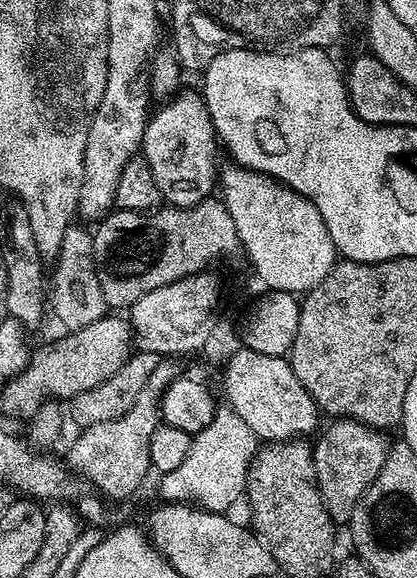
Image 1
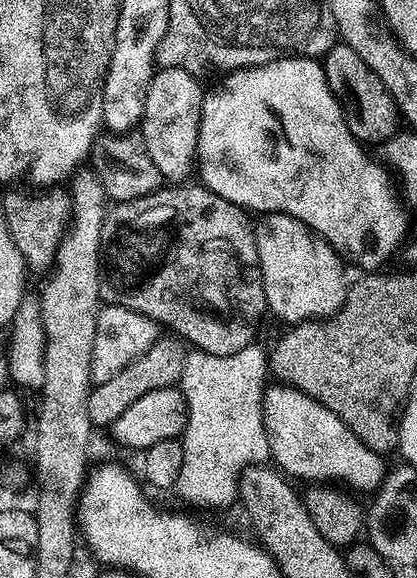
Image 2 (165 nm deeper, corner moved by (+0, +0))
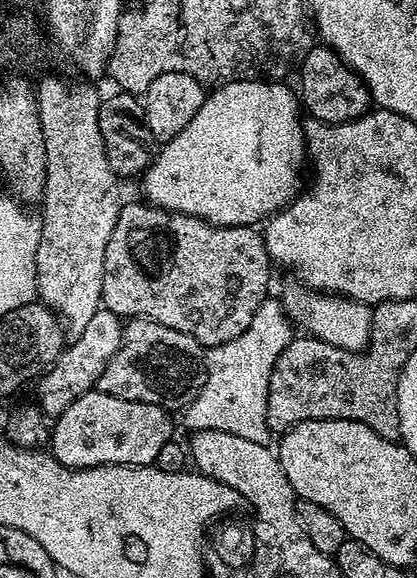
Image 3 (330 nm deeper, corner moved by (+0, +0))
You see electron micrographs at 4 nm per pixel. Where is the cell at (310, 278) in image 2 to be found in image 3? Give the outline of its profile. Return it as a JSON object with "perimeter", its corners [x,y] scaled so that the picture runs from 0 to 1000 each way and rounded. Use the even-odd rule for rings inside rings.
{"perimeter":[[[736,497],[691,498],[676,510],[681,542],[712,569],[727,571],[760,588],[801,597],[803,602],[868,609],[882,600],[892,581],[892,533],[866,519],[837,519],[832,512],[779,509]]]}

